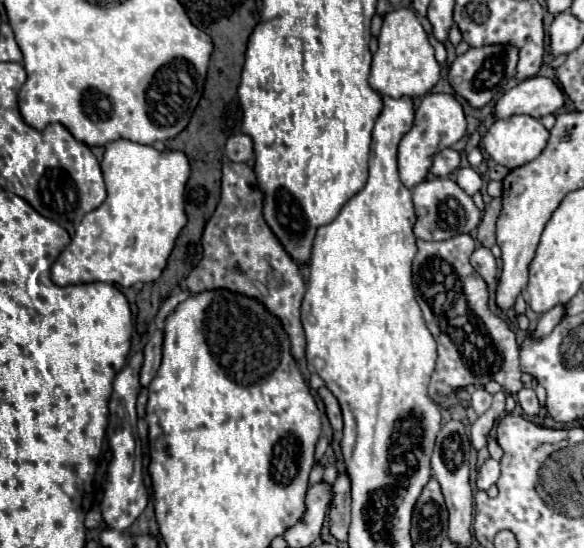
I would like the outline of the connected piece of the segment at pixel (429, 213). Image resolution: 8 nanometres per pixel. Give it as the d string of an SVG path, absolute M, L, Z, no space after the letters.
M451 178L423 180L413 188L413 204L417 214L415 236L421 240L449 240L457 234L469 234L481 222L481 210L473 204L471 196Z

